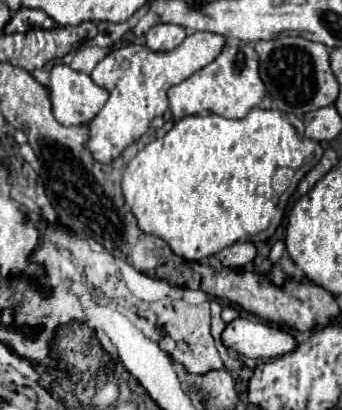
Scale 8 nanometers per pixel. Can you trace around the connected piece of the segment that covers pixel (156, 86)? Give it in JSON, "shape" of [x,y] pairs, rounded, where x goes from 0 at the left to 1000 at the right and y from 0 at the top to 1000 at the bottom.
{"shape":[[[570,78],[553,83],[529,102],[529,112],[494,127],[447,127],[430,112],[406,107],[377,107],[348,122],[325,122],[266,176],[266,195],[319,224],[319,244],[260,302],[260,337],[249,346],[249,361],[266,371],[266,380],[295,400],[319,400],[371,356],[401,346],[436,317],[447,288],[477,283],[494,263],[488,220],[547,195],[594,161],[617,156],[658,107],[664,93],[646,83]]]}

